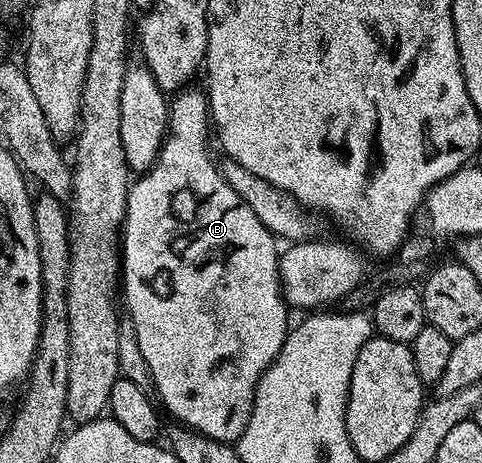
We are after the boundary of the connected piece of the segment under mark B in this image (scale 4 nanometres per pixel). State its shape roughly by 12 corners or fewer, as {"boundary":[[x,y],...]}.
{"boundary":[[209,98],[129,186],[123,305],[164,412],[235,443],[291,328]]}

